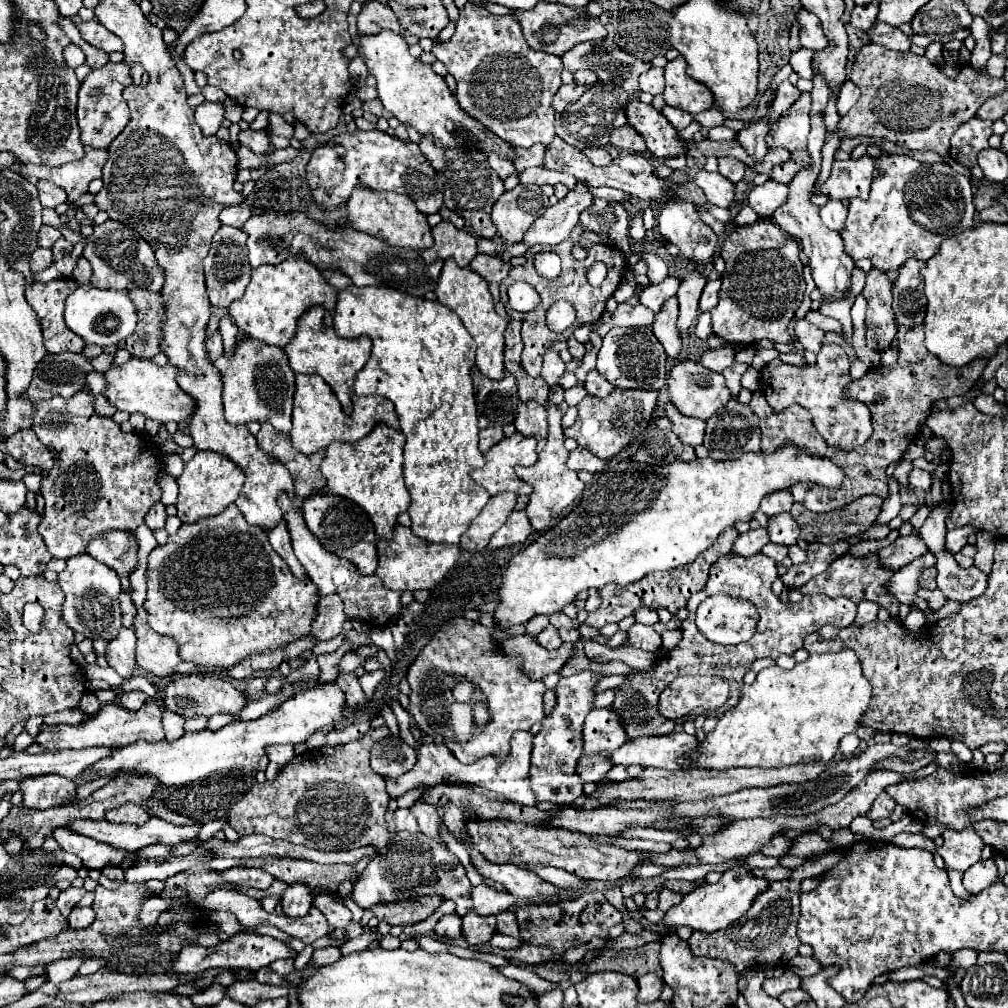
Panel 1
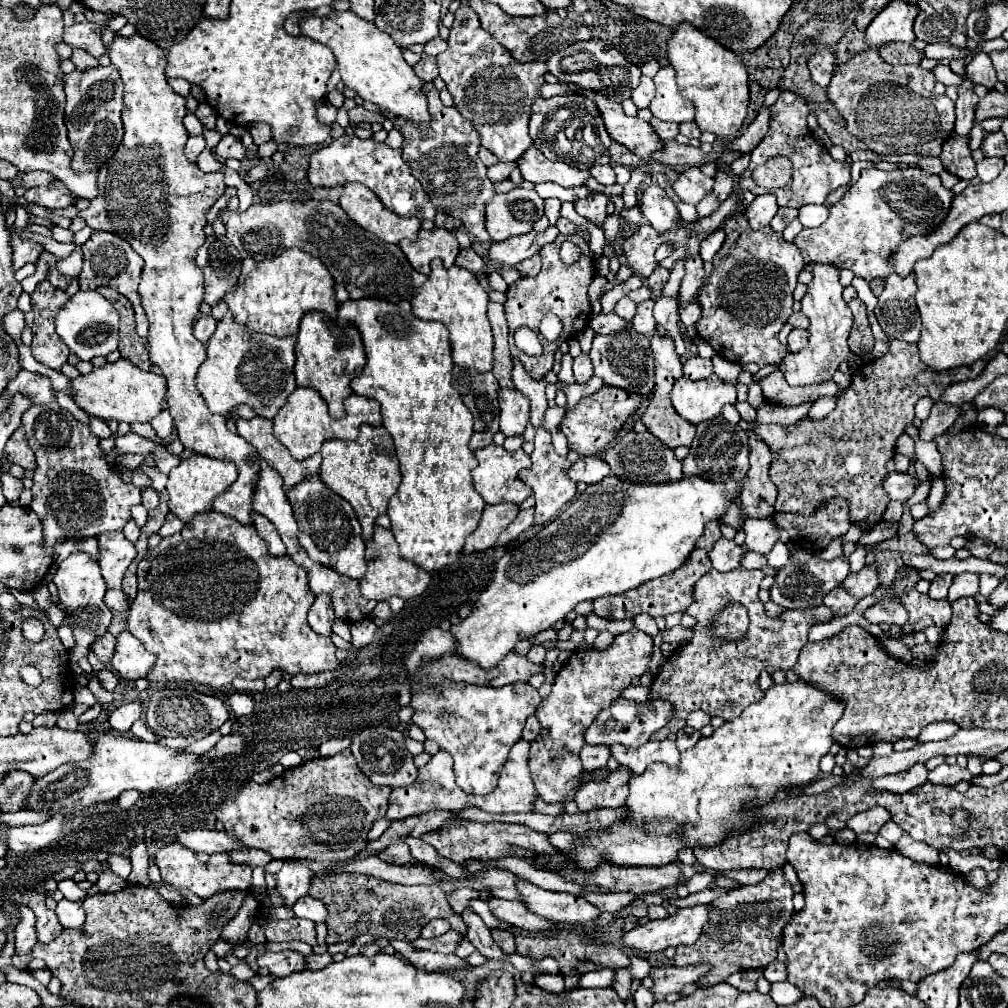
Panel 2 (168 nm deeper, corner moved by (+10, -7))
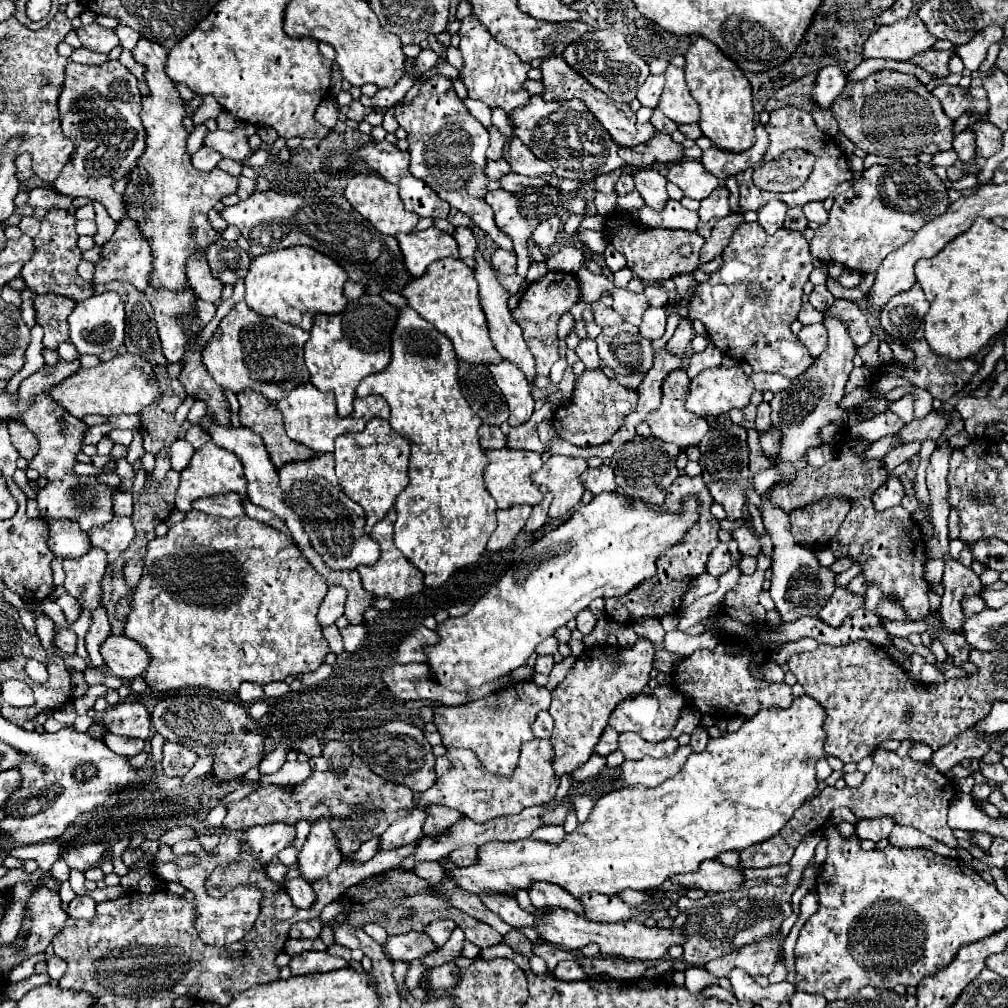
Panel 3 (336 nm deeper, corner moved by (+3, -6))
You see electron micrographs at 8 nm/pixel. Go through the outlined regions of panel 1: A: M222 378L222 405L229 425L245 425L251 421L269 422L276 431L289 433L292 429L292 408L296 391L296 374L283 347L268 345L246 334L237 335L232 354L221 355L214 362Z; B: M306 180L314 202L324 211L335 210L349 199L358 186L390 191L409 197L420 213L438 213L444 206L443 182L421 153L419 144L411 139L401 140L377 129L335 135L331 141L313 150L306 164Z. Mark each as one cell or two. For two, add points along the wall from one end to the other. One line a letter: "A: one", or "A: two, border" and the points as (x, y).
A: one
B: one

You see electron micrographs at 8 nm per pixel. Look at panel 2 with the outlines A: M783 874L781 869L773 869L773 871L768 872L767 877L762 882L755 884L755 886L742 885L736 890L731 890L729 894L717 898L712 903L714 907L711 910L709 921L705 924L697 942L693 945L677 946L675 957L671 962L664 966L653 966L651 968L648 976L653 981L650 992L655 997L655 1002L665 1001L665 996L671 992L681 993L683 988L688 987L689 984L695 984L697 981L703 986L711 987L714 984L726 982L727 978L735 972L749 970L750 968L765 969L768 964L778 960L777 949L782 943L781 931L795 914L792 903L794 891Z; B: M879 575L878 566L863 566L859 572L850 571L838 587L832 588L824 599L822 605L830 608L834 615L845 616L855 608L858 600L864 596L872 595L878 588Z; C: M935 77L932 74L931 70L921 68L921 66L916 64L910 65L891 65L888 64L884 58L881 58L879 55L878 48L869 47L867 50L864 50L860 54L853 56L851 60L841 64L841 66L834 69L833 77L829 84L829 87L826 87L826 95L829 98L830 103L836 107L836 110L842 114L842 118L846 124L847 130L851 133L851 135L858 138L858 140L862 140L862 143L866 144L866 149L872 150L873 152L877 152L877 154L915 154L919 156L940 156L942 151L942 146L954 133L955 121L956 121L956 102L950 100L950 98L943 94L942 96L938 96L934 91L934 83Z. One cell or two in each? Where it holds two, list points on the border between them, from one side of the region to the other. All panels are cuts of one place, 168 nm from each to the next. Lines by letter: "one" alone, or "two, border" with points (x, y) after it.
A: two, border (670, 962), (679, 966), (698, 963), (706, 964), (708, 971), (697, 980)
B: two, border (842, 584), (849, 593), (857, 601)
C: one

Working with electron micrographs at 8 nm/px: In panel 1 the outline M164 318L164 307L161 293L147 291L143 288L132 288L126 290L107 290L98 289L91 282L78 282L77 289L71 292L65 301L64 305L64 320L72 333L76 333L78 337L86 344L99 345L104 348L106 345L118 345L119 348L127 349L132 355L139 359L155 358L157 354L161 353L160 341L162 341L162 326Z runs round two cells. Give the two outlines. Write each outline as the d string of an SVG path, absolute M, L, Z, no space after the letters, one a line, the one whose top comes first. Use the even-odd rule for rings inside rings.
M78 282L77 289L71 292L65 301L64 320L68 329L71 329L72 333L76 333L86 344L99 345L104 348L106 345L117 346L120 341L129 337L136 326L136 310L126 290L104 290L98 289L91 282Z
M137 287L127 292L136 310L136 326L129 337L118 343L118 347L127 349L132 357L155 358L162 352L160 326L164 318L164 307L161 293Z

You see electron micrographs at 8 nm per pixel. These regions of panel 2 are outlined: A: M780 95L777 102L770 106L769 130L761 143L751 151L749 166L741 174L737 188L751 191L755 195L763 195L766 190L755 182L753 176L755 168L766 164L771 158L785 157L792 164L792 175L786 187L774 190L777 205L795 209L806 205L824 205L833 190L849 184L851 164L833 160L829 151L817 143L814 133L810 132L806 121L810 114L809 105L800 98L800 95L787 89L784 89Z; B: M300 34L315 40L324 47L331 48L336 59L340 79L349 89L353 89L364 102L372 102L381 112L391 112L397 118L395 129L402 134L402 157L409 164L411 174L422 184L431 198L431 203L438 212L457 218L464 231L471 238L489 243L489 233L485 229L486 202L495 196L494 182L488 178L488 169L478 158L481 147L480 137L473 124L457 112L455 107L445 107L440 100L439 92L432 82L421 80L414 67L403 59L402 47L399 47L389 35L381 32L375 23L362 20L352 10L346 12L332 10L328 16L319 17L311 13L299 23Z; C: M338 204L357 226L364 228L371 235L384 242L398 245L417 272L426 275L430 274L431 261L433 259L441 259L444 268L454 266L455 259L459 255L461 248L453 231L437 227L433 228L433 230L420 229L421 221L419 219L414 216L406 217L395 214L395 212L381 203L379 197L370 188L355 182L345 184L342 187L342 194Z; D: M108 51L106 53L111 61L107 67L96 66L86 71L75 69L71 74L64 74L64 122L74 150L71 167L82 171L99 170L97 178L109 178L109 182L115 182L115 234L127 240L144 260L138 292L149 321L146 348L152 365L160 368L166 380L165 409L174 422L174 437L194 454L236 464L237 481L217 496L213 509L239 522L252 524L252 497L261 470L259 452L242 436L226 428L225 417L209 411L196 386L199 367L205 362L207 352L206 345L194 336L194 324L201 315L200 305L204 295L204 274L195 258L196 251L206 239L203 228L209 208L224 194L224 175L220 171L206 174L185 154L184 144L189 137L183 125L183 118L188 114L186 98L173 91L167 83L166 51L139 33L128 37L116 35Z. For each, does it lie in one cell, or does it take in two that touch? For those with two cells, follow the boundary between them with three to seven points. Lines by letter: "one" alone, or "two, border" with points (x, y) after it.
A: one
B: two, border (426, 83), (422, 90), (427, 101), (429, 120), (416, 123), (400, 117), (397, 118)
C: two, border (420, 229), (415, 240), (403, 239), (397, 244)
D: two, border (109, 64), (117, 69), (123, 86), (120, 112), (123, 132), (112, 155), (99, 169)

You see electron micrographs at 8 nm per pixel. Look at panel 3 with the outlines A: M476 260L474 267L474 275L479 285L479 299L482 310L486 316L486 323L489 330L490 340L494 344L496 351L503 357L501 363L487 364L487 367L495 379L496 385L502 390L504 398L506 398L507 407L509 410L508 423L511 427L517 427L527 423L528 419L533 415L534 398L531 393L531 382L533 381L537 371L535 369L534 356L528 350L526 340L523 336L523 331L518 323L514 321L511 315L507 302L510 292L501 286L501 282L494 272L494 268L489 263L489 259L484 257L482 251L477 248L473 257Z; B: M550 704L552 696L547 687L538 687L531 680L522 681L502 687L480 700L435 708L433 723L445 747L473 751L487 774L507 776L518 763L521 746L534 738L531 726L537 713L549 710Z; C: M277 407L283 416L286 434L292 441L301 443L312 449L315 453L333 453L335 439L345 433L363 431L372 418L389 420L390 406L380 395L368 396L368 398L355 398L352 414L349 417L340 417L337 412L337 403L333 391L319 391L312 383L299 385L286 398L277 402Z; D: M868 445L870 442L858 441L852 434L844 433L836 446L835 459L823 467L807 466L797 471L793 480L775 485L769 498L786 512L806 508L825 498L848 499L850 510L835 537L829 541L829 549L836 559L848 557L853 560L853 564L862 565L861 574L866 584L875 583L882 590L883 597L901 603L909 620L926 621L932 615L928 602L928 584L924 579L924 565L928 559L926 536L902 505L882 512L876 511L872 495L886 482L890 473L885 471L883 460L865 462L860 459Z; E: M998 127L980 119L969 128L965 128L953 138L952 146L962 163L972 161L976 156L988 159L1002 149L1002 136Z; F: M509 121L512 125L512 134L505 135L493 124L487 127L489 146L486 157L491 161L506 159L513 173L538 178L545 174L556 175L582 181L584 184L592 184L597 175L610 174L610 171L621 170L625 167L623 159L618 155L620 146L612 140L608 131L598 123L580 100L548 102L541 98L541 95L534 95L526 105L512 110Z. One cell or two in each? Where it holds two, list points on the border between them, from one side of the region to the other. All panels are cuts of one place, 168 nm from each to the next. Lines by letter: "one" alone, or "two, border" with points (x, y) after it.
A: two, border (503, 360), (511, 362), (530, 382)
B: one
C: one
D: one
E: two, border (970, 126), (974, 134), (976, 155)
F: two, border (501, 157), (501, 151), (517, 137), (541, 158), (555, 174)

